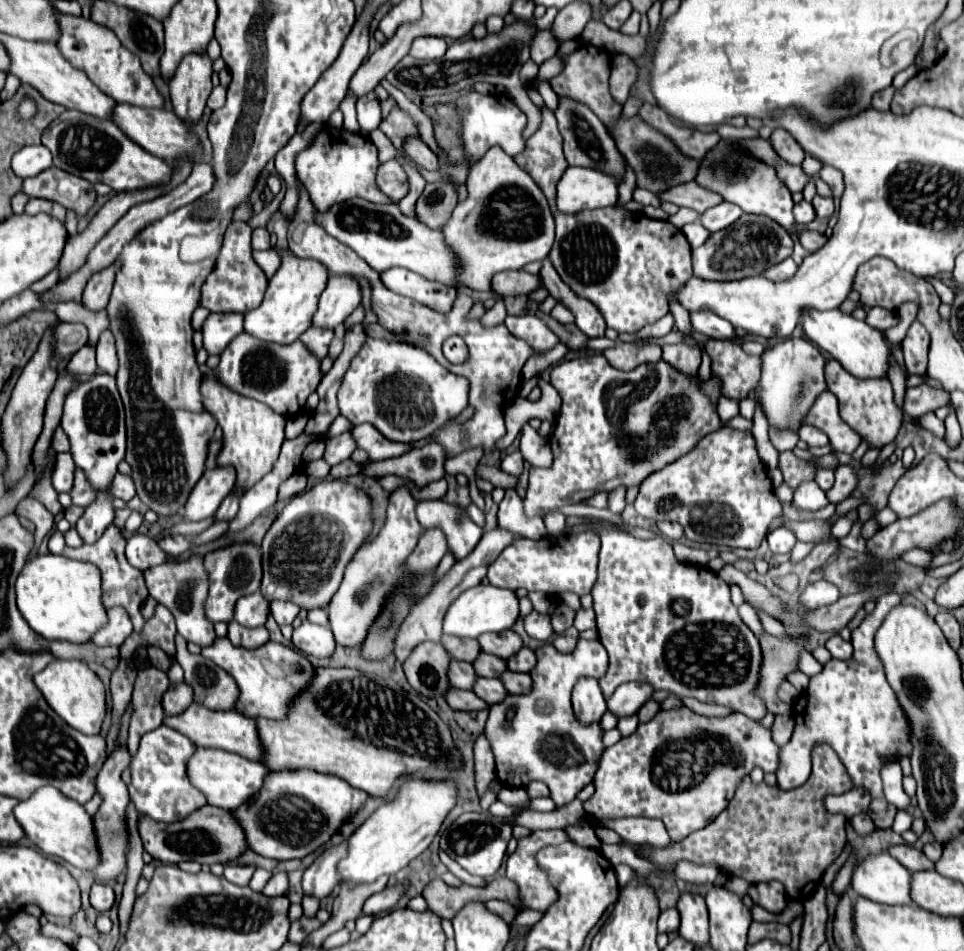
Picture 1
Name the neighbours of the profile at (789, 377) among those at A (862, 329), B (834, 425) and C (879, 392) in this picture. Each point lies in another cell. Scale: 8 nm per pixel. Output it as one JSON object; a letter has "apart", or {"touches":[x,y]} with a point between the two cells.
{"A":{"touches":[815,344]},"B":{"touches":[812,406]},"C":{"touches":[824,372]}}

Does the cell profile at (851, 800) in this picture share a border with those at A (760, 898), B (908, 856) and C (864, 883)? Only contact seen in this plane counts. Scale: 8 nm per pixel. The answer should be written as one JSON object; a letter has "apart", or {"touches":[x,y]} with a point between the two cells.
{"A":"apart","B":"apart","C":"apart"}

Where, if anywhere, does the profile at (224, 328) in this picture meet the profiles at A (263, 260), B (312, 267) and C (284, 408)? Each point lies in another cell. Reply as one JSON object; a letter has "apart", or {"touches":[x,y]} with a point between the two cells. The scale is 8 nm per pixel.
{"A":"apart","B":{"touches":[242,323]},"C":{"touches":[229,342]}}

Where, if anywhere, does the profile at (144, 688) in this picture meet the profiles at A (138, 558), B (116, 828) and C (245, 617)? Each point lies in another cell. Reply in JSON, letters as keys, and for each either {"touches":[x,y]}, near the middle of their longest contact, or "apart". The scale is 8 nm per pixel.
{"A":"apart","B":{"touches":[128,750]},"C":"apart"}

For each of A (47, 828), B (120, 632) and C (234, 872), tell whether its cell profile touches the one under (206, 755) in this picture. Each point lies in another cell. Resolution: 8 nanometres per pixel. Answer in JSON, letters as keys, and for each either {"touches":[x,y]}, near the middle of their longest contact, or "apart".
{"A":"apart","B":"apart","C":"apart"}

